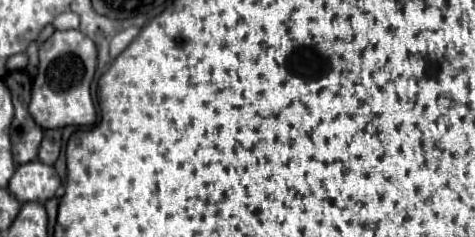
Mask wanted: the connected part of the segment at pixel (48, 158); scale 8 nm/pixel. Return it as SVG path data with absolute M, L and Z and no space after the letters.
M59 130L45 132L41 148L39 148L39 160L43 164L55 164L59 152L61 152L61 132Z

